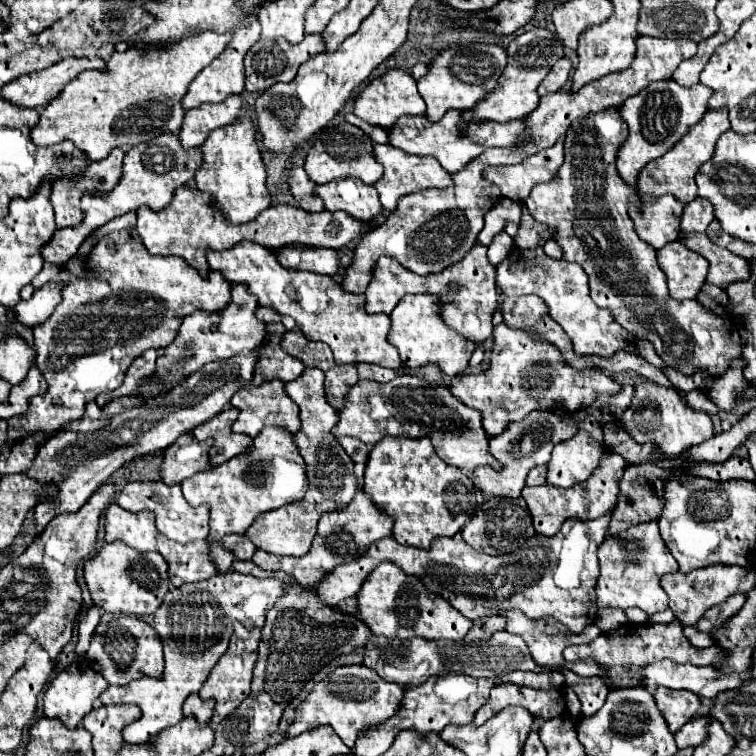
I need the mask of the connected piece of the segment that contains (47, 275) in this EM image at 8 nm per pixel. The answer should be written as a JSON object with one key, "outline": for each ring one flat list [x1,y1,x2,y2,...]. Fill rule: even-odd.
{"outline":[[44,264,42,272,32,280,34,290,40,290,44,284,48,284,48,282,52,282,52,280,60,278,60,272,62,272,62,268,60,268,60,266,56,266,56,264]]}

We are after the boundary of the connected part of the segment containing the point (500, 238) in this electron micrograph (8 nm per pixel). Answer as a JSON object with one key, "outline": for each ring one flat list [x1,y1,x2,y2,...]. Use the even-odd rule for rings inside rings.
{"outline":[[502,230,500,234,494,236,492,244,488,246,488,260,490,260,494,266,498,266,498,264,502,262,502,258,506,258,506,256,512,252,512,248,514,248,512,238]]}

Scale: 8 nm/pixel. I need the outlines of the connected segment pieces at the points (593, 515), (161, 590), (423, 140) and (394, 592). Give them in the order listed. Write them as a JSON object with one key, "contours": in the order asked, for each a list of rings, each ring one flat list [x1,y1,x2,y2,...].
{"contours":[[[606,452,602,466,598,466,598,470,594,470,594,474,586,482,580,482,578,486,572,486,572,488,554,488,548,484,542,484,536,488,524,486,522,496,528,502,528,510,532,514,536,532,544,534,544,536,554,536,560,530,560,526,564,524,564,520,568,520,568,518,596,520,604,514,612,514,618,504,618,496,620,496,618,482,624,474,624,468,626,468,626,460,622,456,618,456,614,452]],[[124,542,104,544,98,554,84,562,84,578,90,588,92,600,96,606,102,606,106,612,112,614,132,614,132,616,146,616,154,614,162,604,170,588,168,580,168,566,158,552,144,552,140,556,138,550,126,546]],[[450,110,448,114,444,114,444,118,440,122,430,122,426,116,400,118,398,126,394,126,394,130,390,130,390,144,408,152,408,154,436,158,448,174,456,174,458,170,462,170,470,162,470,158,476,158,486,148,492,148,492,146,500,146,500,148,508,148,508,150,520,148,518,144,514,144,514,140,524,136,524,130,526,130,524,118,512,120,506,124,498,124,498,122,494,124,488,120,482,120,480,124,478,122,464,124,458,112,460,110]],[[390,562,378,564,376,570,368,576,360,590,358,598,360,618,370,626,374,634,384,634,386,638,424,638,424,640,462,640,466,632,470,630,472,622,458,614,444,598,438,598,438,594,430,594,418,582,418,578,410,578,408,574,402,574,402,570]]]}

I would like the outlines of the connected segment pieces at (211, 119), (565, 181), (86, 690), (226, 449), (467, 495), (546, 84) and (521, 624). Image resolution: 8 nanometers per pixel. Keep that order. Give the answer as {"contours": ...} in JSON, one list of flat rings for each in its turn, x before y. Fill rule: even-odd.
{"contours":[[[232,94,220,104,202,104,186,112,186,122,182,124,180,142,188,148,198,148,210,136,212,130,232,124,242,110,242,94]],[[606,108,598,114,590,114,570,124,570,130,566,132,566,160,558,170,558,178,554,178,554,182,534,186,530,198,526,200,528,212,540,224,546,224,550,230,554,230,552,240,558,242,558,246,562,248,562,258,568,262,576,262,584,268,590,278,592,300,600,308,610,310,614,320,622,324,622,328,642,340,652,342,656,354,664,360,666,366,686,376,692,376,696,372,708,372,714,380,726,374,732,362,742,356,738,330,730,320,724,320,712,310,706,310,706,306,702,306,698,300,678,302,670,298,666,274,660,270,656,260,656,248,638,238,634,222,628,216,628,206,632,202,638,204,640,200,634,188,626,184,616,170,616,156,626,138,626,122,622,122,618,108]],[[82,664,64,670,50,682,44,694,44,714,60,720,68,728,76,728,106,688,108,682,90,670,90,666]],[[228,408,222,414,214,416,210,422,194,428,196,440,206,440,206,438,214,440,214,446,210,448,210,458,214,466,242,454,252,442,250,436,232,432,232,422,236,420,236,416,238,416,238,410]],[[384,438,370,450,364,470,364,494,394,518,394,538,398,544,430,548,434,538,454,536,476,512,474,484,468,476,442,462,434,452,430,438]],[[562,58,558,60,550,74,542,80,542,84,538,86,538,94,544,96,544,94,552,94,552,92,558,92,566,86,566,82,570,80,570,72,572,72,572,62,568,58]],[[504,610,500,614,508,618,506,630,524,638,532,658,536,656,534,662,538,662,540,668,550,666,550,670,562,672,562,668,564,668,562,666,564,664,562,650,566,646,570,646,570,644,590,644,598,638,598,636,594,636,592,640,584,642,584,638,582,638,584,634,578,634,578,636,570,634,570,630,566,630,560,622,554,622,554,618,530,620,520,610],[542,656,550,656,550,664,542,662,544,660]]]}

